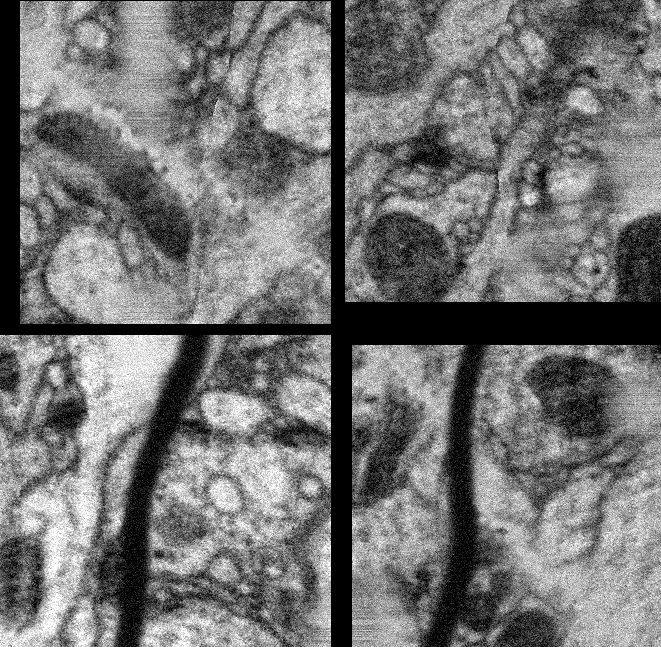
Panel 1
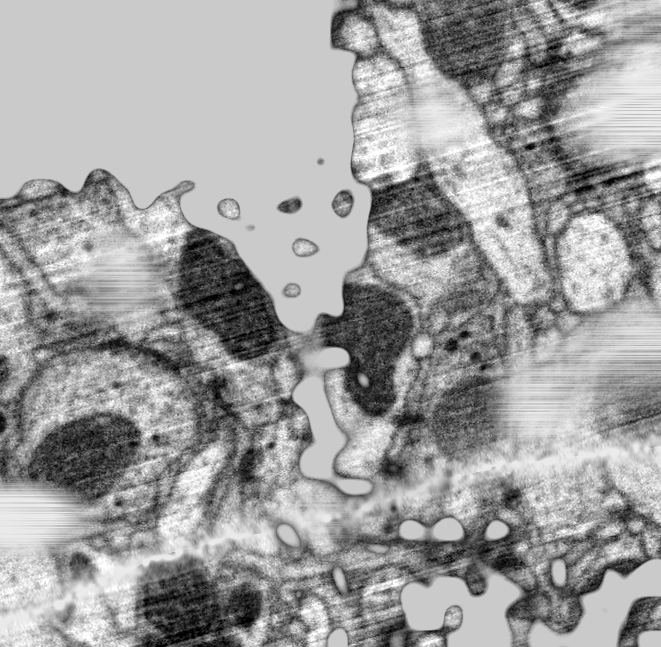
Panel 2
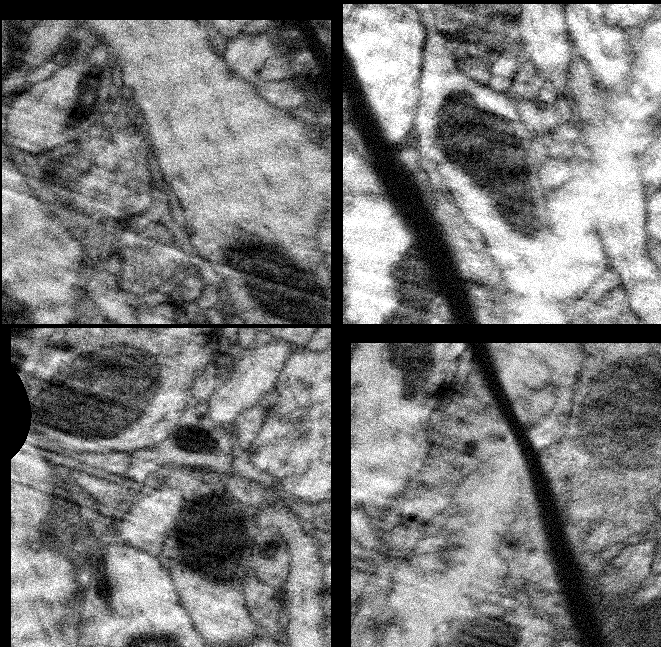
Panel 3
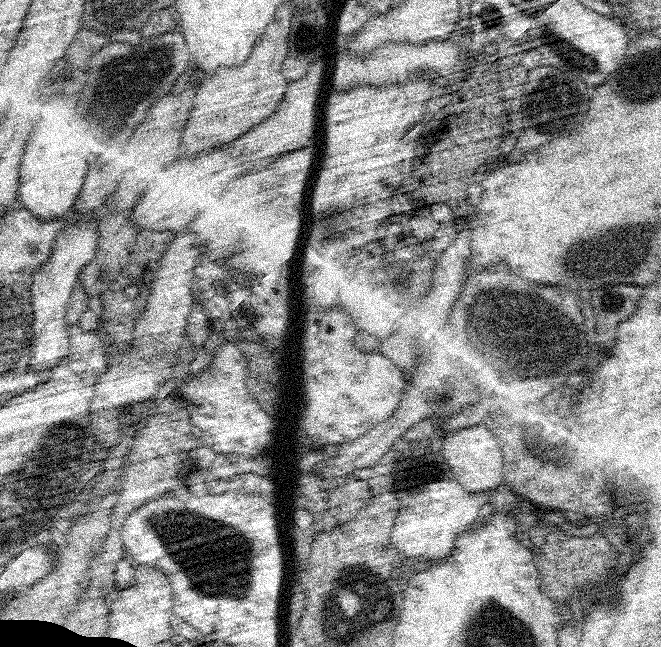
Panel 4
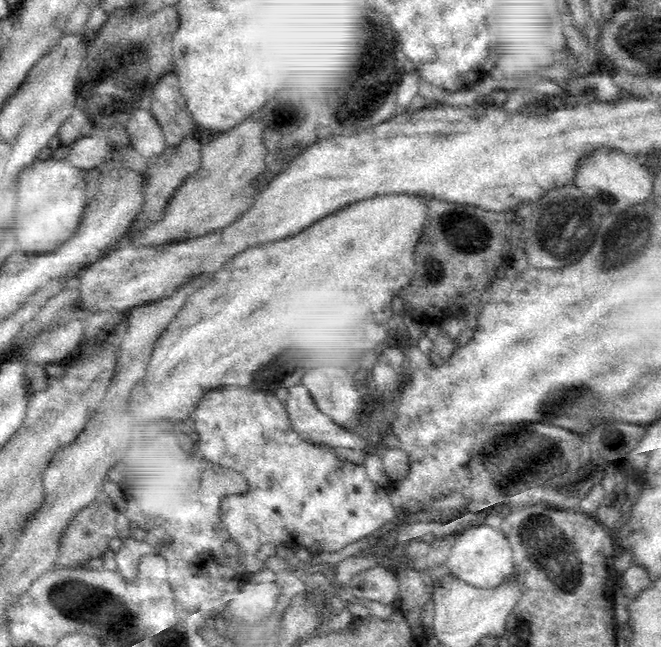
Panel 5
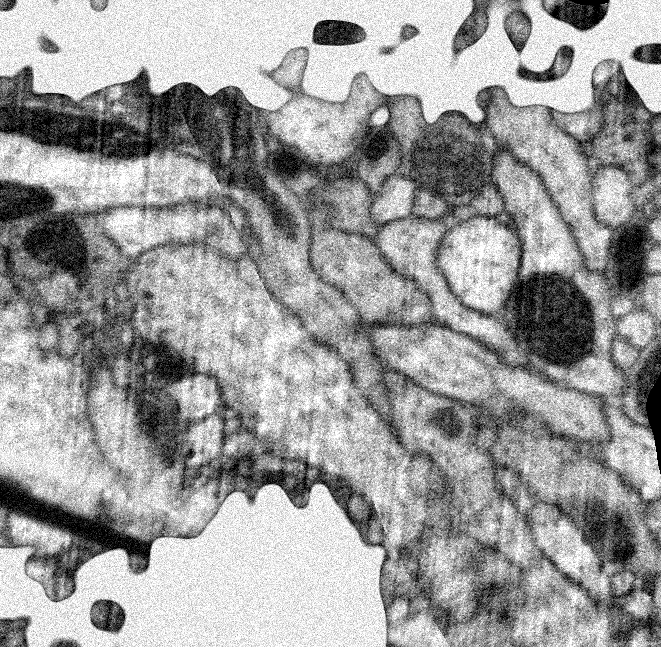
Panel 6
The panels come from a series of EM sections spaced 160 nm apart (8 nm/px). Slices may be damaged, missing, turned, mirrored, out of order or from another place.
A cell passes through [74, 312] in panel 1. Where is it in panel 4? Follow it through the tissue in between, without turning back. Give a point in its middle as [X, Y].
[58, 157]

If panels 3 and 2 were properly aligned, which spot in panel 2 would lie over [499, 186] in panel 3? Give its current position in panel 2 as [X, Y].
[505, 211]

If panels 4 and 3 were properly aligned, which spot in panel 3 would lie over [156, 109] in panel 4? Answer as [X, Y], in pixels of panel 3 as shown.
[442, 165]

